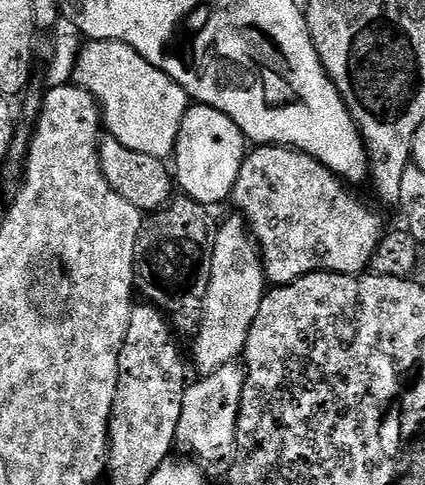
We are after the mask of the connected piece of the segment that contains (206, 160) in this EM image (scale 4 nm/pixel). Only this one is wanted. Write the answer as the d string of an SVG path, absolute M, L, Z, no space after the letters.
M195 103L187 107L172 157L177 187L197 204L215 206L221 200L229 201L240 174L240 166L247 155L248 141L236 122L220 114L220 110L210 108L207 104Z

